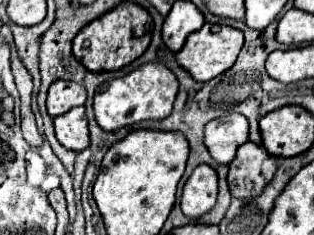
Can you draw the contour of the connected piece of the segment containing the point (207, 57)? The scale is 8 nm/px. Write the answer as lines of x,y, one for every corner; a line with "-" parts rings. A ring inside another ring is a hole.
204,24
198,32
192,32
188,38
186,38
186,44
182,46
182,50
176,54
176,60
178,64
188,70
194,80
198,82
208,82
210,78
216,78
218,74
226,72
238,58
238,52
244,44
244,34
232,26
212,26
212,24

